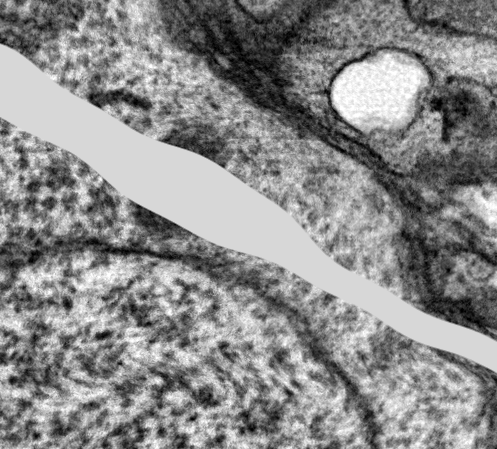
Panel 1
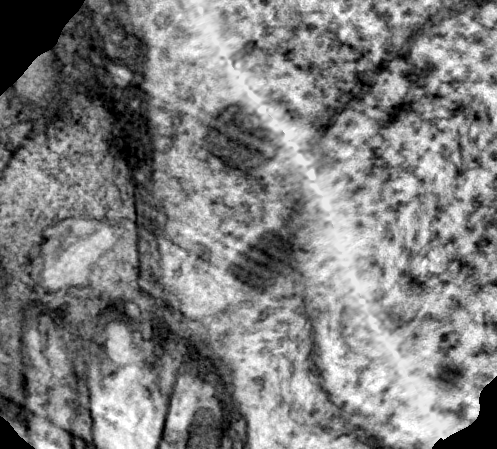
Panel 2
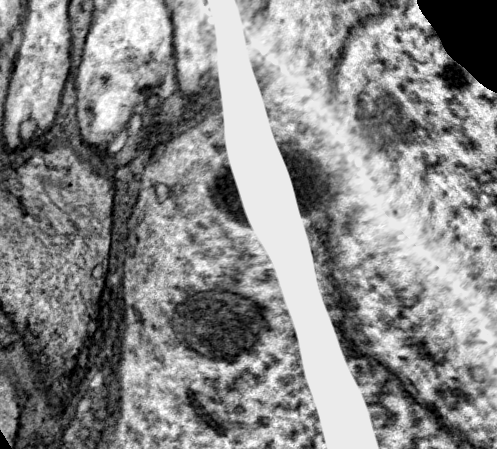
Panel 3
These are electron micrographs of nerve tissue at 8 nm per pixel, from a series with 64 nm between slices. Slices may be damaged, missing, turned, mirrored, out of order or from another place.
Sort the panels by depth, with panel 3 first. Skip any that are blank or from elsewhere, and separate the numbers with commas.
3, 2, 1

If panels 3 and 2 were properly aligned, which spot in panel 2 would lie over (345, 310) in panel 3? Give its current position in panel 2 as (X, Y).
(325, 158)

